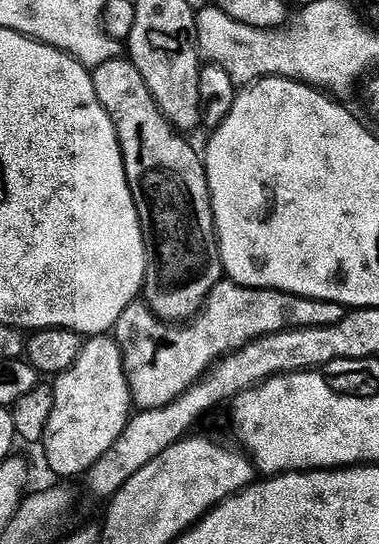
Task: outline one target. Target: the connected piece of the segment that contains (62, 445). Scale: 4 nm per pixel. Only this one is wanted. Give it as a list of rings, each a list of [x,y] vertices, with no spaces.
[[[90,336],[82,343],[80,356],[64,373],[53,379],[54,403],[52,414],[48,416],[46,431],[40,443],[41,449],[46,449],[46,458],[50,466],[58,474],[70,478],[73,474],[85,475],[90,467],[95,466],[124,432],[126,423],[132,417],[132,403],[130,401],[130,385],[126,379],[126,369],[122,363],[122,353],[118,343],[110,336]]]

